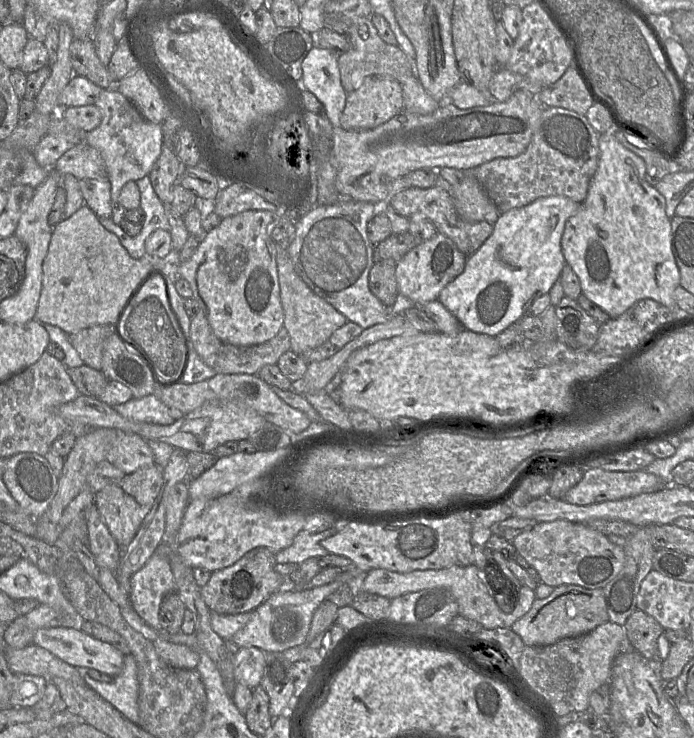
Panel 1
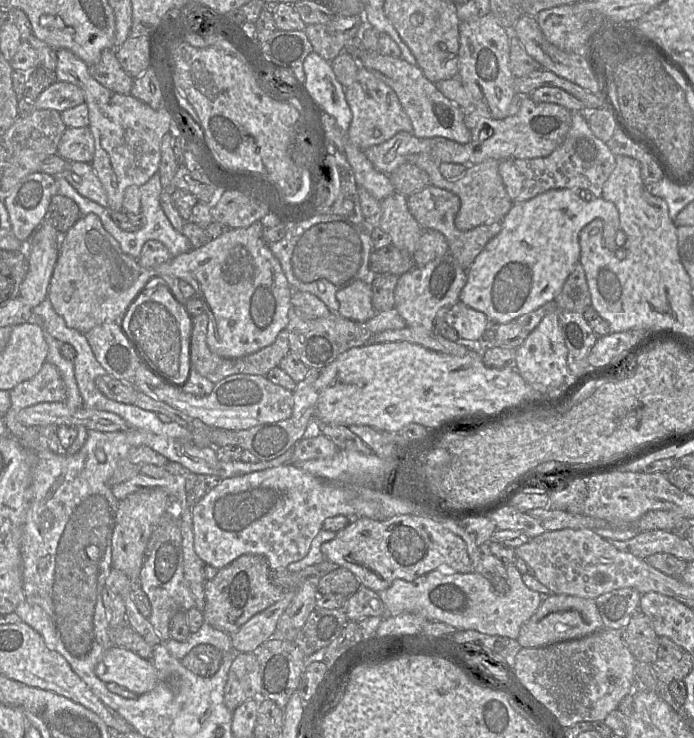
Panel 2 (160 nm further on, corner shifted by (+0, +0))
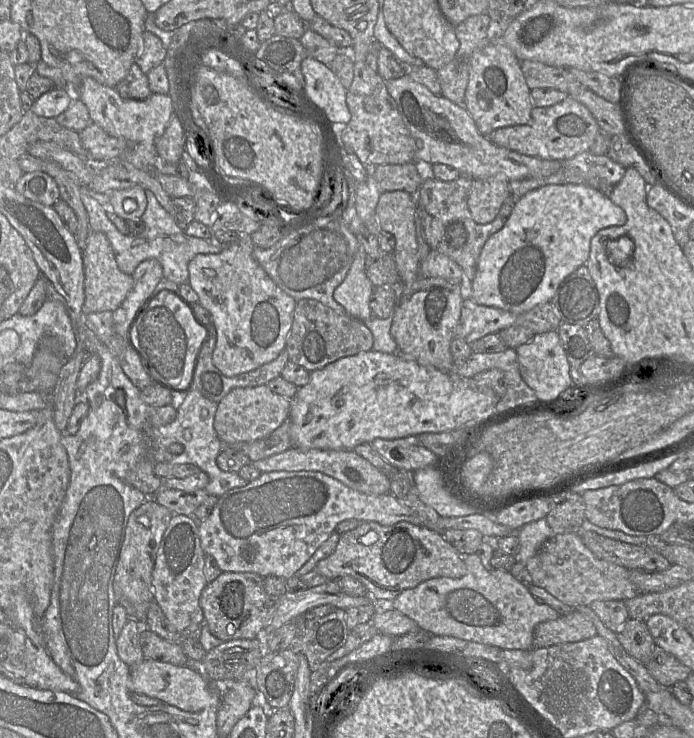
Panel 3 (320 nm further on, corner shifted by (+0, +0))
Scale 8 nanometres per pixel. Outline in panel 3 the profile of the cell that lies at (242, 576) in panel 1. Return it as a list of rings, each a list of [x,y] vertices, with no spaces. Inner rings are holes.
[[[221,572],[203,588],[199,603],[210,633],[222,642],[255,639],[268,626],[278,605],[279,597],[266,593],[264,578],[253,572]]]

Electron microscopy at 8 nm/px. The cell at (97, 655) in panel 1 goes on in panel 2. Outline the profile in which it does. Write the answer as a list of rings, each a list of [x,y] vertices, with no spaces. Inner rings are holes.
[[[116,645],[105,651],[95,673],[103,682],[117,683],[137,695],[151,691],[159,682],[151,660]]]

